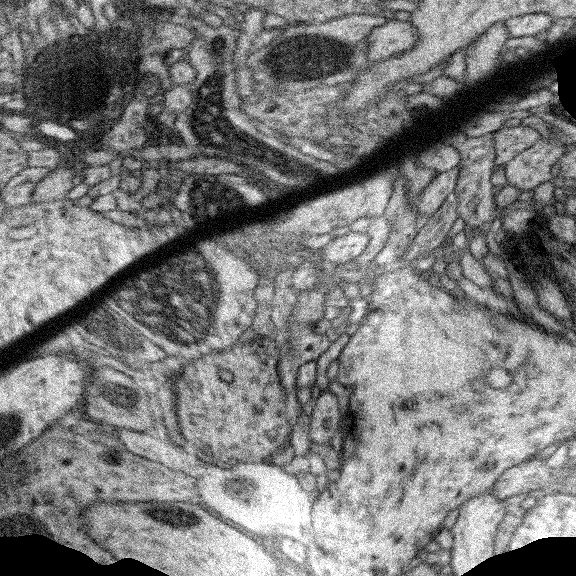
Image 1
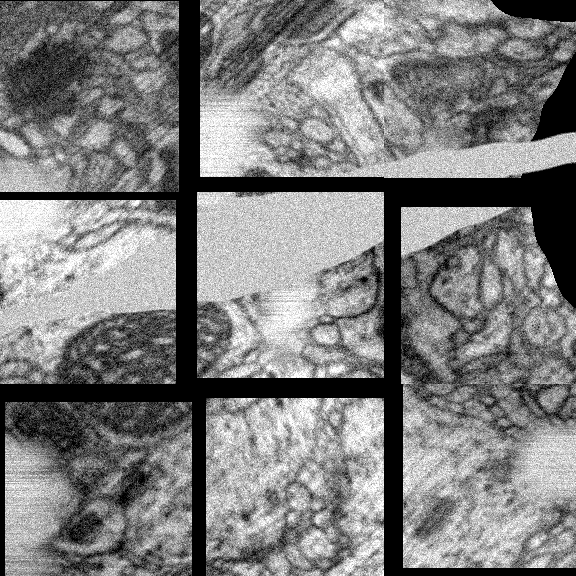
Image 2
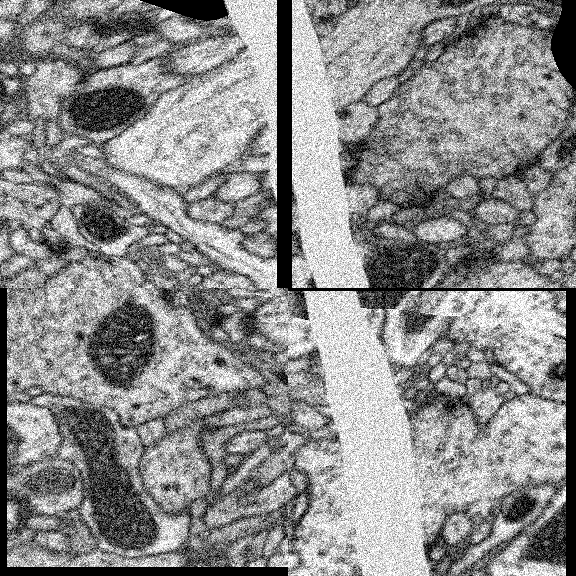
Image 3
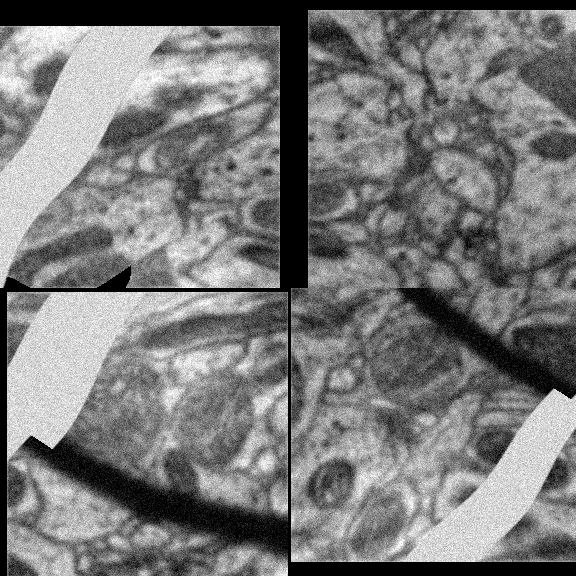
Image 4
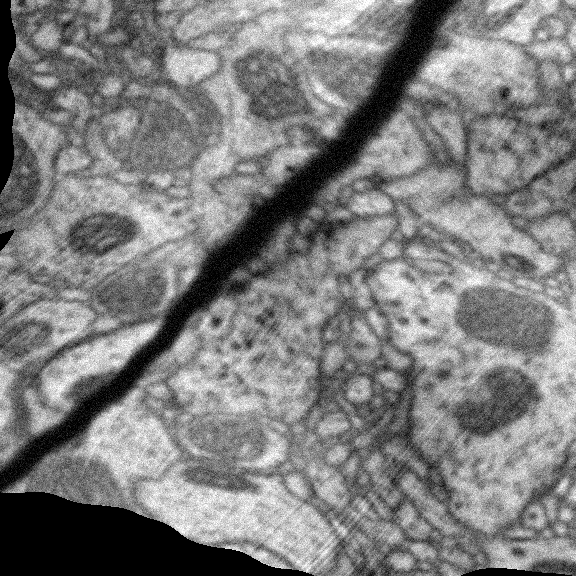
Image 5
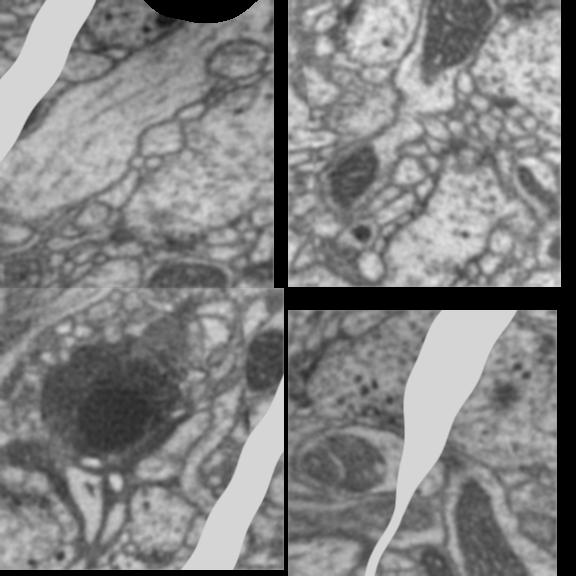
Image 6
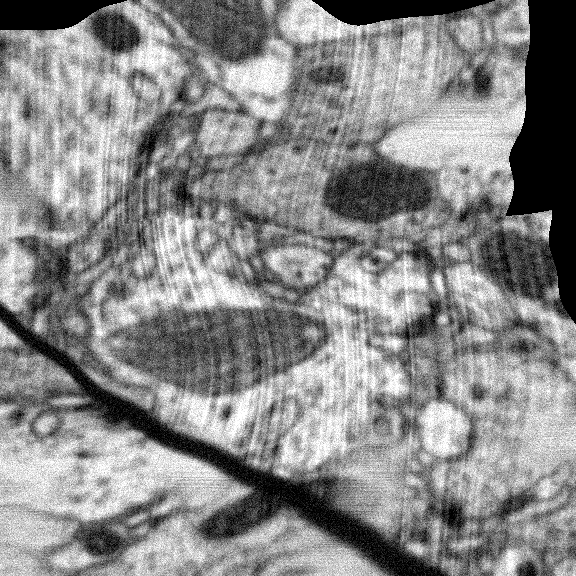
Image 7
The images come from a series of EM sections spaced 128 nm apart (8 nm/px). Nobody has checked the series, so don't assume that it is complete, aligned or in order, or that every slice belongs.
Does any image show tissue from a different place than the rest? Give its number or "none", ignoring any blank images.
7

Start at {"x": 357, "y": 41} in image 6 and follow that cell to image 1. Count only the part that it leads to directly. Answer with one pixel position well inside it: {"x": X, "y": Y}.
{"x": 348, "y": 248}

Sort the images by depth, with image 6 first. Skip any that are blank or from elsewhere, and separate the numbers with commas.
6, 3, 1, 2, 5, 4

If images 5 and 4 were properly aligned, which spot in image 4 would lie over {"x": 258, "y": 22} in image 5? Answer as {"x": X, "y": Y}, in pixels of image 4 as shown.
{"x": 516, "y": 330}

